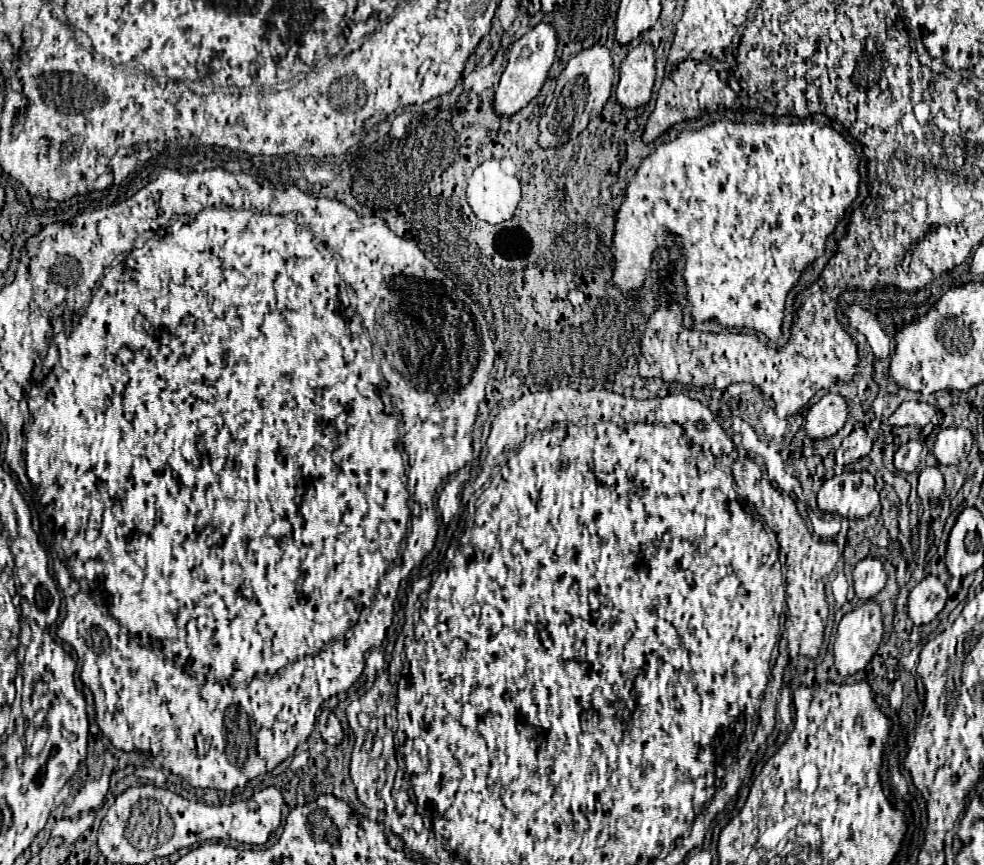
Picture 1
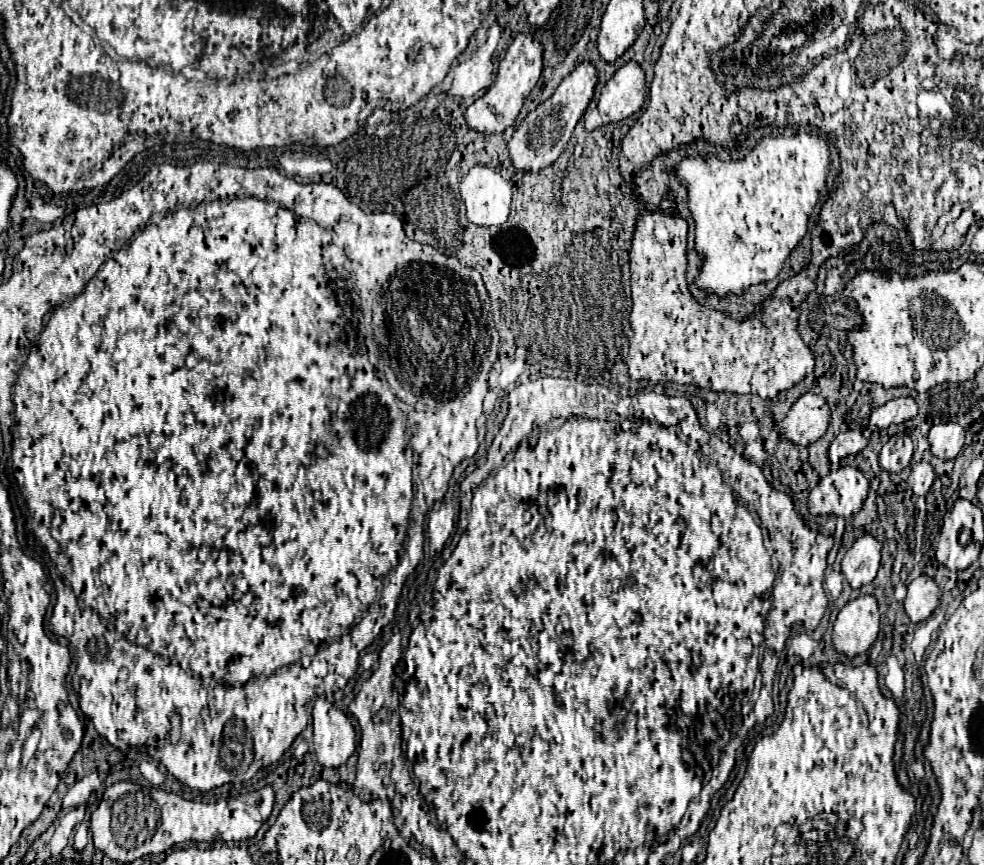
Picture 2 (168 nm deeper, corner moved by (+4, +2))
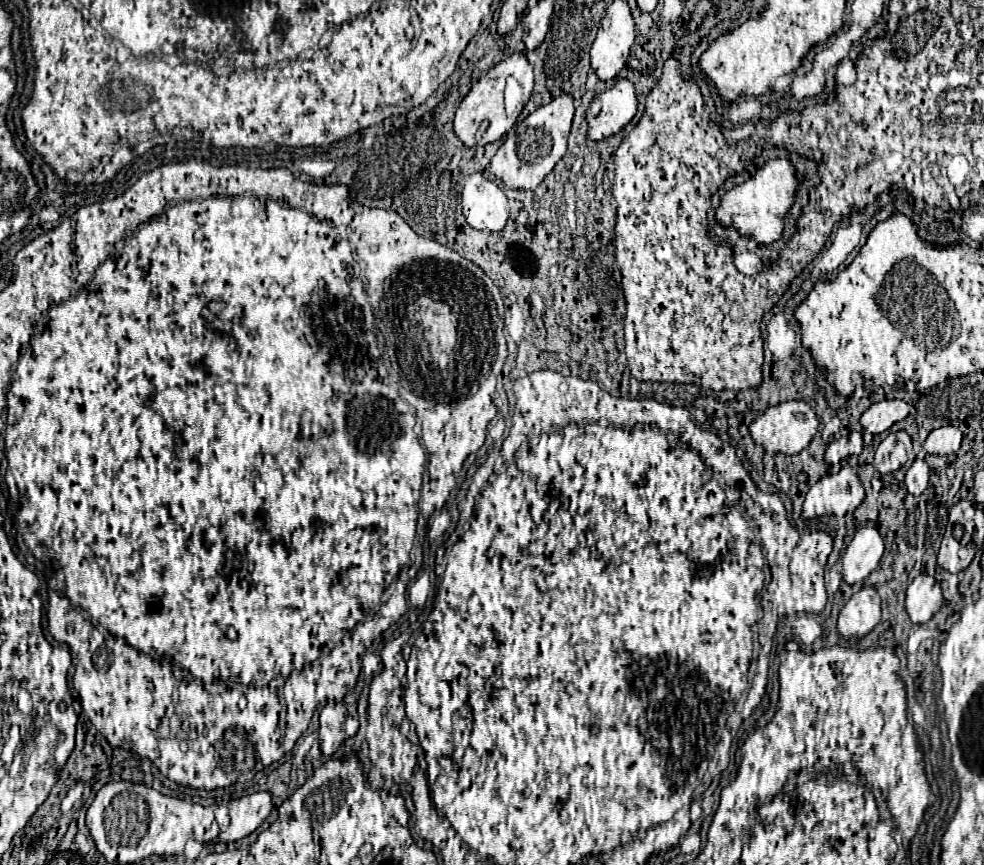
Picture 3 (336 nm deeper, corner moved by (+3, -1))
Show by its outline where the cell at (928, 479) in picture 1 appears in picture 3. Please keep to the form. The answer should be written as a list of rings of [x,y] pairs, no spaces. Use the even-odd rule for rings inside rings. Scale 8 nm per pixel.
[[[917,457],[913,461],[913,465],[909,467],[909,471],[905,475],[905,485],[907,485],[907,491],[915,497],[919,497],[927,489],[927,485],[929,485],[929,465],[921,457]]]

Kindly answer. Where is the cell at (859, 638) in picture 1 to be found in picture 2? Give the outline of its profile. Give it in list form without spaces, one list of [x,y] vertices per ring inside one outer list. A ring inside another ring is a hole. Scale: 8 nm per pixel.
[[[864,594],[854,600],[848,600],[846,606],[838,612],[832,630],[832,642],[838,652],[846,656],[858,656],[866,652],[876,640],[880,630],[878,602],[874,596]]]

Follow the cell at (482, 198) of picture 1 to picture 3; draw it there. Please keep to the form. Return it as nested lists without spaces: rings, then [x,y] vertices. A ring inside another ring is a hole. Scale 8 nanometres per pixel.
[[[481,173],[465,179],[461,191],[463,215],[475,229],[501,231],[509,219],[509,201],[499,185]]]

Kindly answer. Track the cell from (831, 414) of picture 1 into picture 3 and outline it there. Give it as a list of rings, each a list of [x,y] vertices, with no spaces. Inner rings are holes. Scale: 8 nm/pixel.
[[[799,399],[799,401],[787,401],[787,403],[775,405],[775,407],[769,407],[763,415],[759,415],[751,423],[749,429],[751,429],[751,437],[755,439],[755,443],[763,445],[765,451],[795,455],[795,453],[801,453],[815,437],[815,433],[819,431],[819,419],[817,419],[813,407],[807,401]]]

